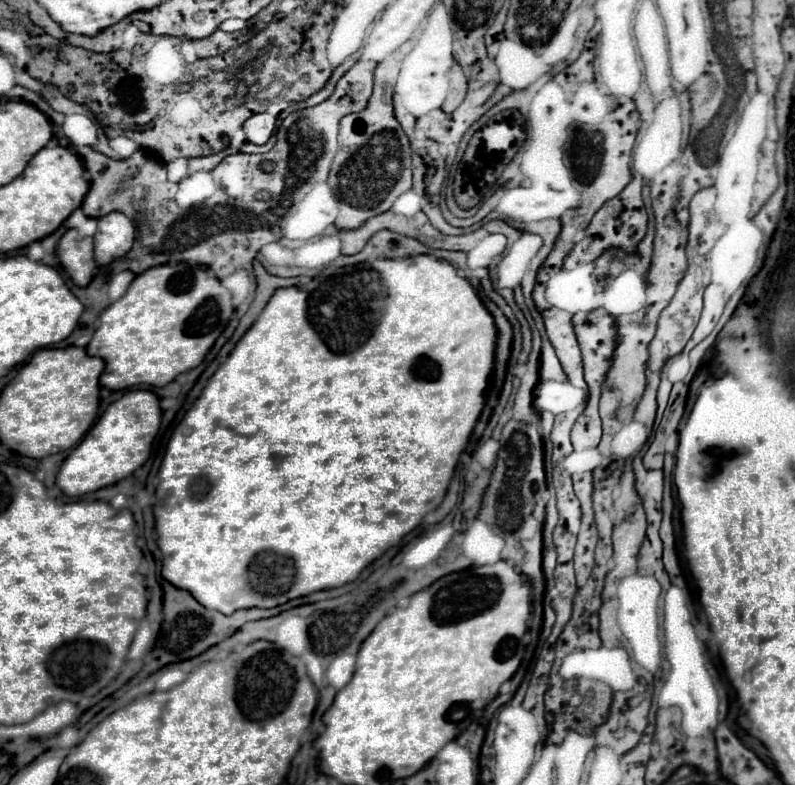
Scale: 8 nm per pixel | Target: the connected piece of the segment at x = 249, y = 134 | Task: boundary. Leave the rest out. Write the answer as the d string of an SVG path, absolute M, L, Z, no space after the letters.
M257 113L253 117L249 117L243 125L243 131L245 131L245 137L247 141L255 143L255 145L263 145L271 139L273 131L275 131L275 117L269 115L269 113Z

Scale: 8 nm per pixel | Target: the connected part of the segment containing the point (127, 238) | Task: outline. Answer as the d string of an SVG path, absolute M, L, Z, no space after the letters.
M109 213L99 219L95 233L95 261L109 265L127 255L135 241L135 227L123 213Z

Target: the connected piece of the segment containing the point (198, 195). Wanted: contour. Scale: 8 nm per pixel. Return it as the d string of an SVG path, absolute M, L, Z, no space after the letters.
M193 173L187 179L183 179L179 183L179 191L177 191L177 205L181 209L189 209L201 201L205 201L207 197L213 195L213 181L211 181L211 173Z

